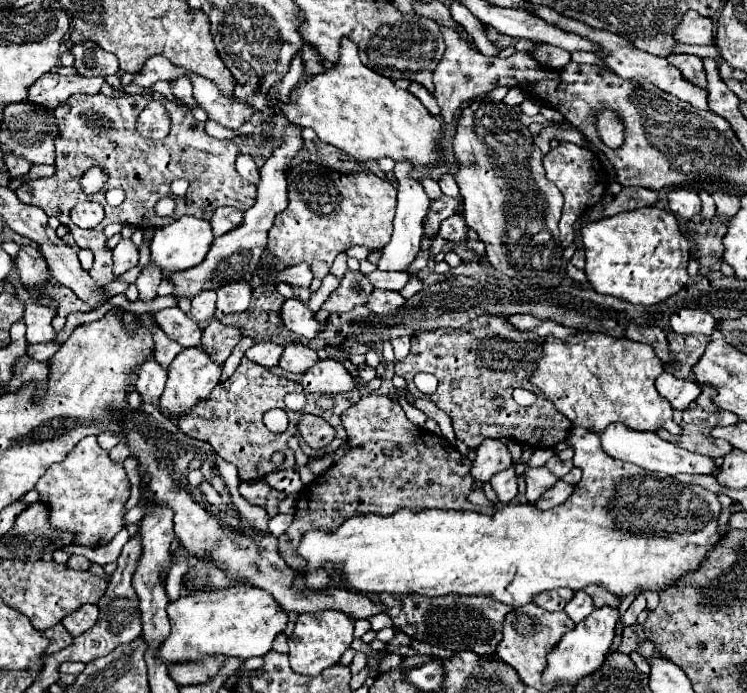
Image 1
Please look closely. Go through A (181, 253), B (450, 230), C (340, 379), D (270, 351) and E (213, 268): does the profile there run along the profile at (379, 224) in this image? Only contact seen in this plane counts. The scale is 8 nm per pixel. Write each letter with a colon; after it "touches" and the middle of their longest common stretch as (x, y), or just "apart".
A: apart
B: apart
C: apart
D: apart
E: touches (279, 212)

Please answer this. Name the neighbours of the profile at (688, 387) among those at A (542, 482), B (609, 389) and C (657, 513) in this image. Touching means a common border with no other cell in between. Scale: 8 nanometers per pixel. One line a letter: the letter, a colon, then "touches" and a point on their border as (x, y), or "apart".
A: apart
B: touches (660, 395)
C: apart

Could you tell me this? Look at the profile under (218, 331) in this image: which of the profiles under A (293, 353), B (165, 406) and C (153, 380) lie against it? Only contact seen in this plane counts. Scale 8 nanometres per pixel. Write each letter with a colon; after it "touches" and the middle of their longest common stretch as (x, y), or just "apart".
A: apart
B: touches (209, 356)
C: apart

